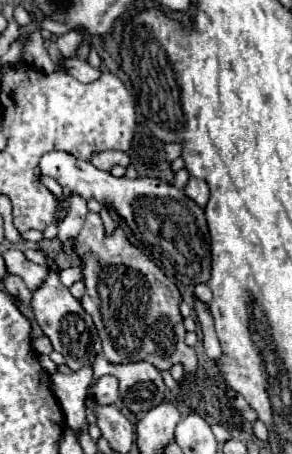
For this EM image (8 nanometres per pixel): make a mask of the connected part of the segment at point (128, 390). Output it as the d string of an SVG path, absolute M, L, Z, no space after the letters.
M97 354L95 364L93 364L93 382L91 382L89 389L93 384L101 378L101 374L113 374L119 380L119 396L123 400L123 404L127 406L129 412L133 414L145 414L149 412L153 406L159 406L161 402L165 402L165 390L167 386L163 384L161 372L151 366L149 362L133 362L133 364L109 364L101 354Z

